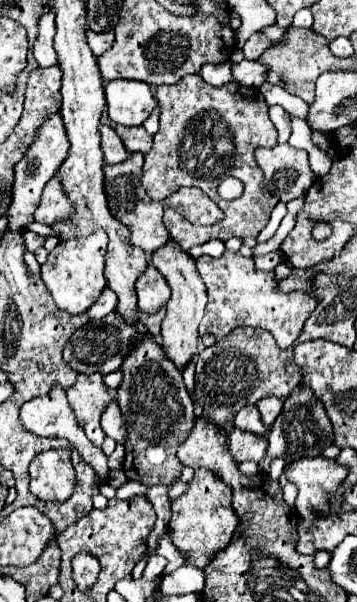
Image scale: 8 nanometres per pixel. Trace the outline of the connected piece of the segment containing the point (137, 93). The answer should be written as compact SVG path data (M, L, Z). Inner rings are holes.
M113 80L105 84L105 98L109 118L123 126L141 126L157 106L149 86L133 80Z

